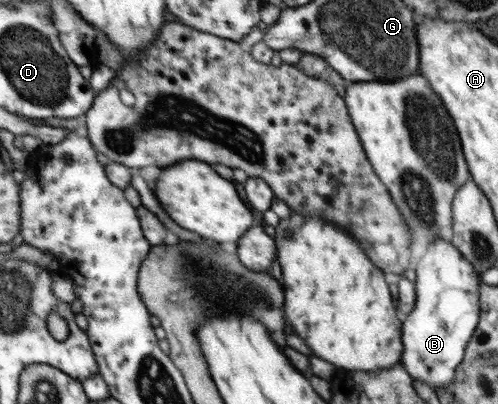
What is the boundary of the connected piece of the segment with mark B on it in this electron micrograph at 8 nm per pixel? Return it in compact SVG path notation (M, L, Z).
M438 238L428 246L428 251L416 265L415 305L402 323L402 351L400 364L412 378L418 378L435 388L452 382L457 366L462 362L468 342L479 323L479 287L481 280L474 265L466 260L452 242Z

